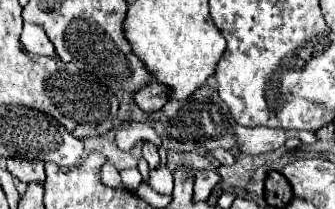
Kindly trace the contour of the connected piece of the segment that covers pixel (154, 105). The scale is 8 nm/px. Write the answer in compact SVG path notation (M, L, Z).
M152 81L148 87L144 87L142 91L138 91L134 95L134 101L136 105L146 111L146 113L152 113L152 111L160 111L166 101L170 99L170 93L168 93L168 87L166 85L158 85L158 81Z

